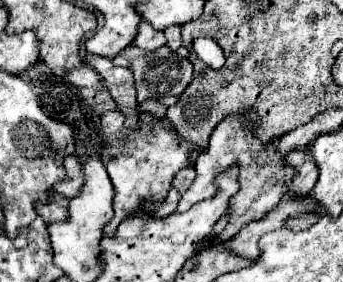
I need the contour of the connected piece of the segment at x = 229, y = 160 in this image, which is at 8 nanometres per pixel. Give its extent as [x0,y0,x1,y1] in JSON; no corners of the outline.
[176,115,294,243]

